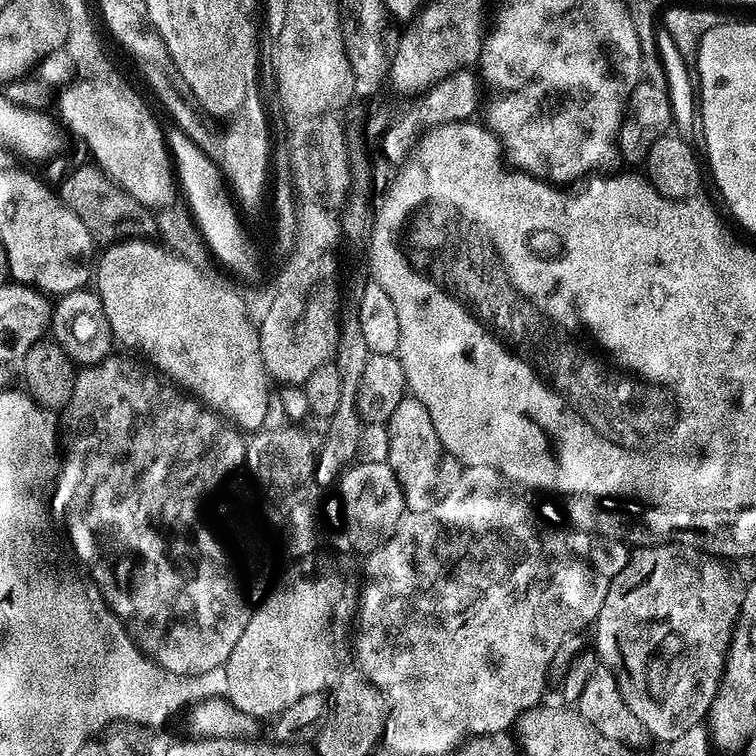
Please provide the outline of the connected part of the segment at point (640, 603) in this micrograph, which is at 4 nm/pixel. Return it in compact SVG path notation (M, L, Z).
M671 542L653 548L637 547L629 555L626 566L622 566L622 570L616 575L614 582L610 582L610 590L606 590L602 610L597 614L594 625L594 631L596 631L594 651L599 663L610 669L614 674L622 698L626 702L626 706L630 706L630 714L634 714L634 718L638 718L638 722L642 722L642 726L647 730L653 741L663 740L663 742L680 738L691 727L705 723L724 673L724 660L728 656L732 631L736 625L736 620L740 617L740 603L744 597L741 585L736 585L735 578L728 573L729 565L723 559L710 556L708 553L700 551L699 547L696 546L679 548L676 544L676 542Z

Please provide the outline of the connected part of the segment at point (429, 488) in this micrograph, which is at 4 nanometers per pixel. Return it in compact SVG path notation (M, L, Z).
M411 394L405 395L404 400L398 402L394 414L390 414L387 426L390 434L387 463L394 470L400 489L404 492L407 511L431 513L441 500L455 493L462 471L460 461L444 449L434 430L434 422L430 422L426 406L422 406L422 402L418 402Z

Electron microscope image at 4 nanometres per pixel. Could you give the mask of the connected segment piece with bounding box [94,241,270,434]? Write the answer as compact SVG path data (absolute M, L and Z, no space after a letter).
M143 241L117 242L103 249L104 257L101 258L100 265L98 265L99 260L95 265L94 284L96 280L96 285L94 285L94 291L99 296L102 306L106 310L106 318L112 327L115 343L117 345L125 344L126 347L133 348L136 352L141 352L157 368L153 368L157 373L163 374L173 385L187 390L197 401L203 402L209 409L223 414L237 429L243 430L248 434L261 431L270 397L270 390L268 390L270 377L262 362L260 334L257 325L255 323L251 324L248 321L248 316L244 313L243 298L234 289L227 288L226 285L219 284L216 280L211 280L207 276L209 274L207 271L190 266L190 262L186 262L180 256L169 254L163 247L157 246L157 248L151 248L150 245L151 243Z

